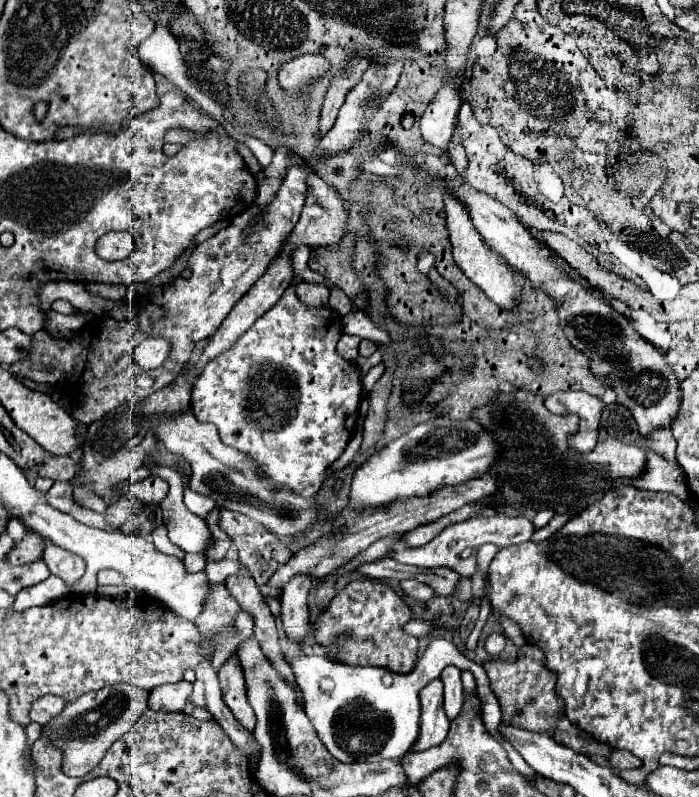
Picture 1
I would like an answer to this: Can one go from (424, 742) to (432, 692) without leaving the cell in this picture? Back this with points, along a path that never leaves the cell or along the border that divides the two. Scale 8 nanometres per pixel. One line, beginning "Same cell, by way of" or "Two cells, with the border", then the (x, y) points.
Same cell, by way of (425, 702)

